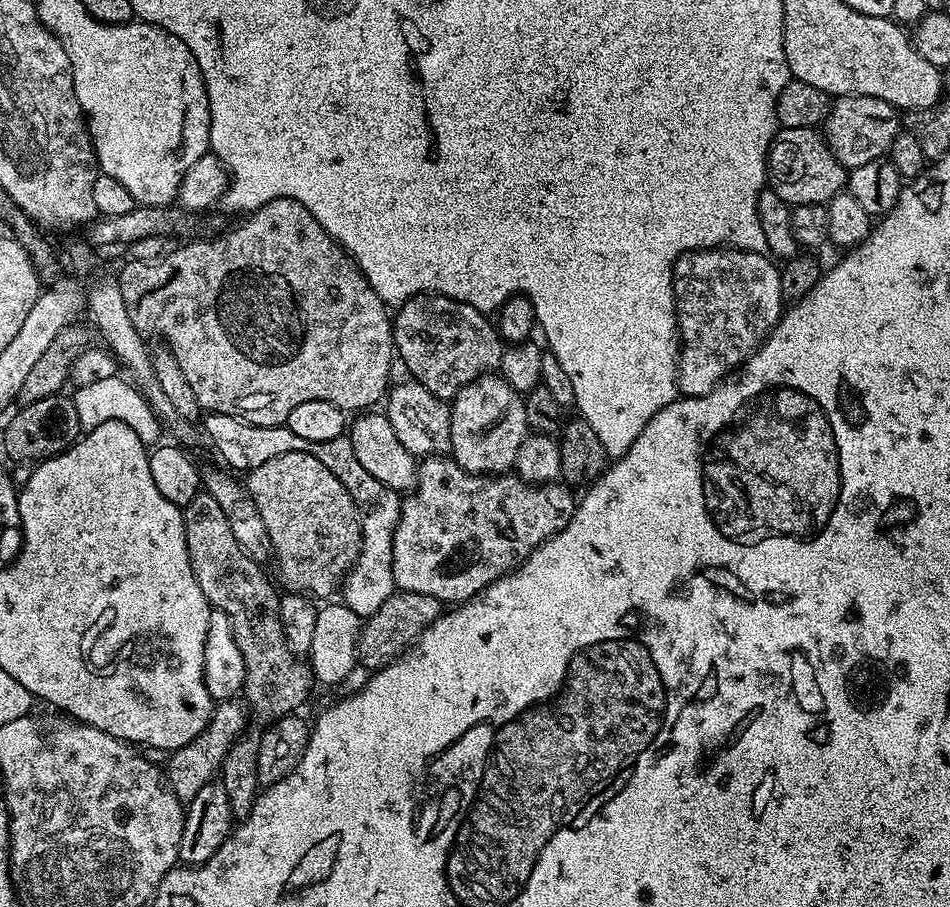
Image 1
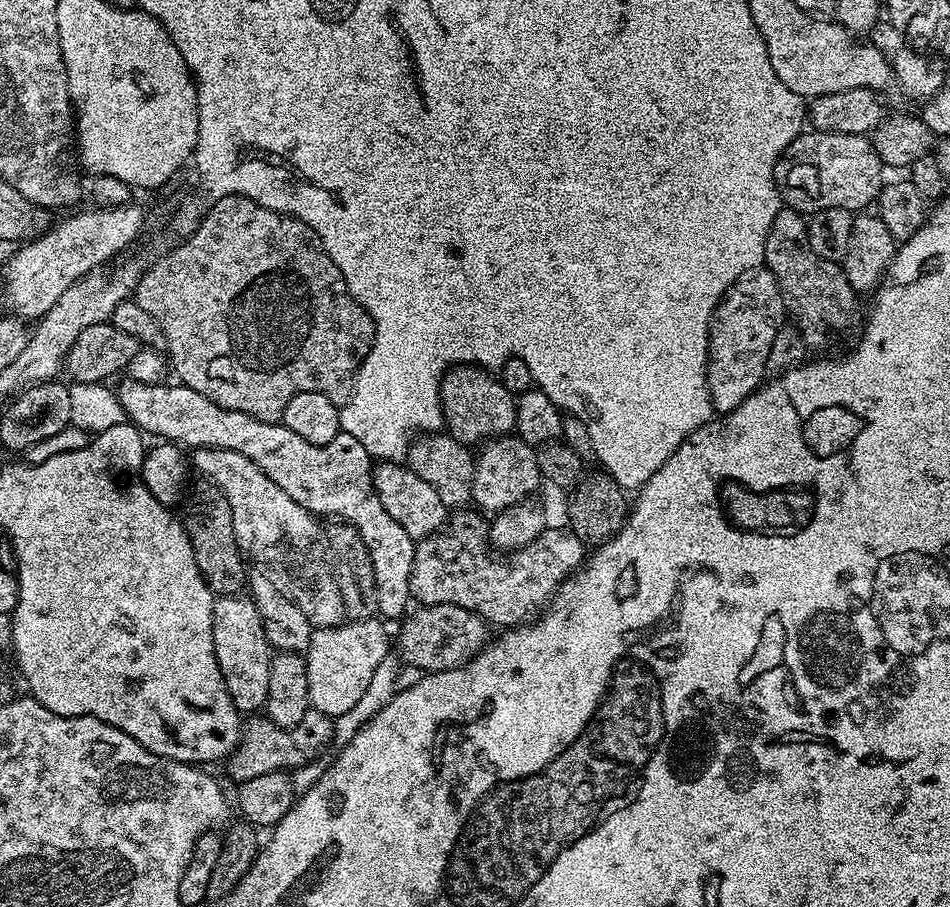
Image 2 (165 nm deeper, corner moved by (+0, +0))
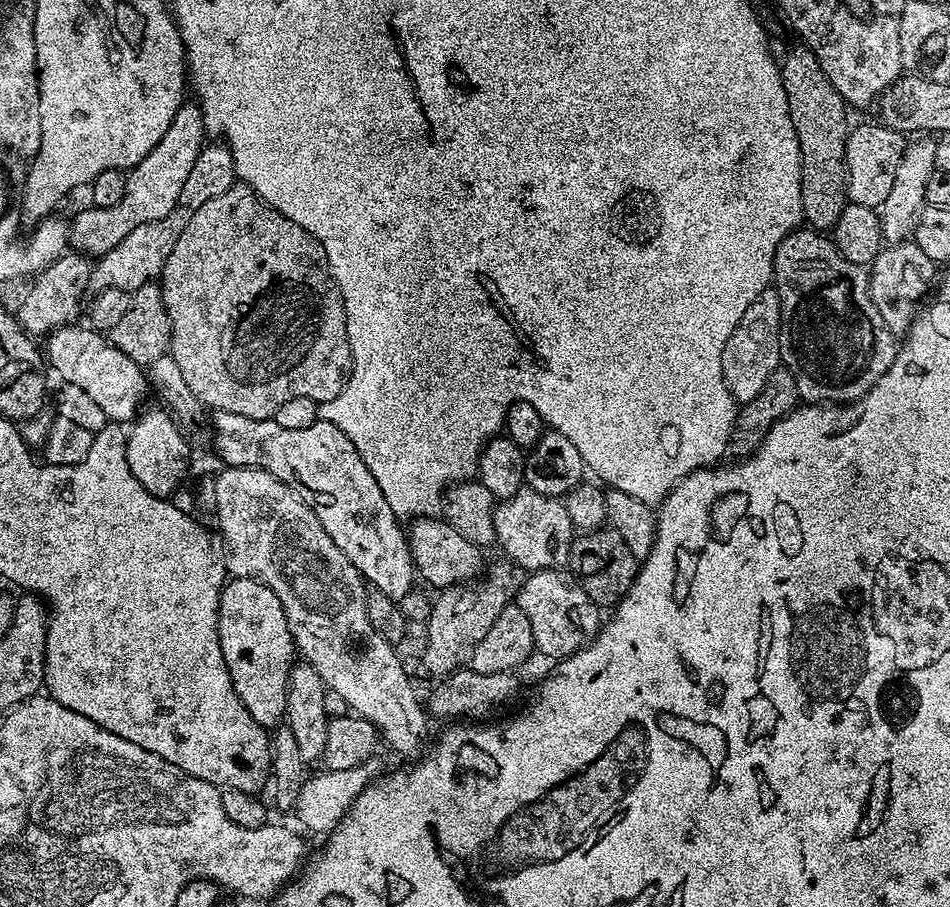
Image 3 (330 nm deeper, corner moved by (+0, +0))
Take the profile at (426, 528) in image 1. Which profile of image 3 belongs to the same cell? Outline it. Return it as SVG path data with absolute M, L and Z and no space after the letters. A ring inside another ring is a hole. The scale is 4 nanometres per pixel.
M547 568L531 573L516 593L514 603L520 607L522 614L526 614L526 618L530 618L535 651L539 655L541 652L542 655L549 656L552 662L562 661L586 647L602 627L601 609L590 598L590 594L582 590L575 575L564 568Z

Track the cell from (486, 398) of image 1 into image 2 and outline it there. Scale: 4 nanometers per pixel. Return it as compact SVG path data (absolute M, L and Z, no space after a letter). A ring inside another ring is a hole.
M515 434L498 436L494 440L487 441L475 457L476 469L472 479L471 503L488 514L495 514L515 504L525 503L531 497L528 495L542 484L536 454L537 449L533 445L527 444Z

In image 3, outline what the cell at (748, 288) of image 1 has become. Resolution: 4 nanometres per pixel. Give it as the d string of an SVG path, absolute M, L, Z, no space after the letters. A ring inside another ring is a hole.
M769 286L750 302L746 314L742 314L742 322L738 322L734 334L730 334L730 342L726 342L726 350L722 350L722 378L726 390L730 390L737 405L741 405L750 402L750 398L758 398L762 386L766 386L766 378L779 367L780 299L775 287Z

